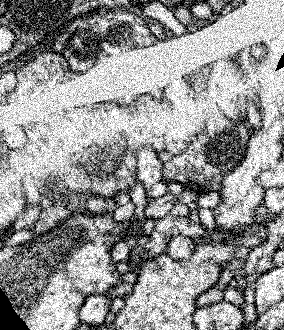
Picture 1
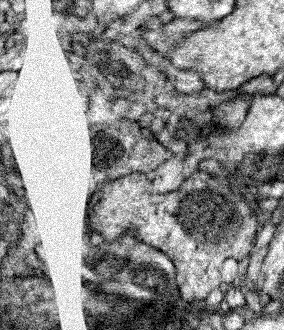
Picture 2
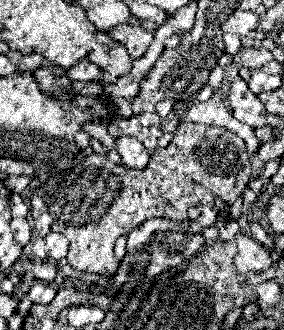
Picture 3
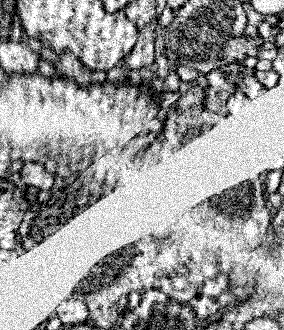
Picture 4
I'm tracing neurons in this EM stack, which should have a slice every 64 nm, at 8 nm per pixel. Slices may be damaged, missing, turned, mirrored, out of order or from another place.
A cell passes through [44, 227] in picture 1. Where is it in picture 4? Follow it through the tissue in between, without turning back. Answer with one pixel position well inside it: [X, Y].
[35, 176]

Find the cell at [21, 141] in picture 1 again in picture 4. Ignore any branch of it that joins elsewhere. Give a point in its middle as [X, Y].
[71, 311]

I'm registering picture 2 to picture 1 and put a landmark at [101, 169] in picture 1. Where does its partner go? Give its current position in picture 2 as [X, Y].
[213, 196]

